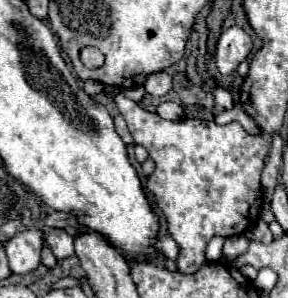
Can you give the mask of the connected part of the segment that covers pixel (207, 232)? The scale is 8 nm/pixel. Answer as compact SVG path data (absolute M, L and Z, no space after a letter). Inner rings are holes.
M122 92L114 98L118 110L122 112L128 130L136 144L142 144L148 150L148 156L156 162L156 170L148 176L148 190L156 196L160 210L166 216L168 232L178 242L178 270L182 274L194 274L206 264L204 250L212 236L236 236L244 234L248 224L258 218L262 206L262 186L260 174L264 168L264 158L270 152L270 142L266 138L250 136L238 122L216 124L210 120L210 126L200 118L184 118L184 120L164 120L154 112L148 112L138 102L128 100Z

